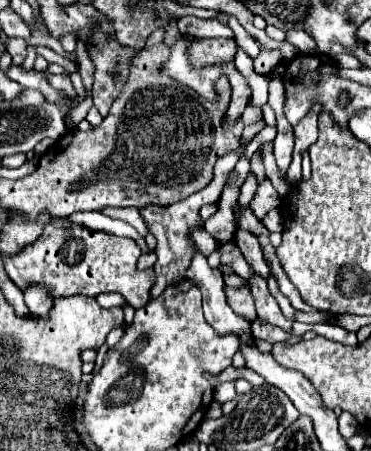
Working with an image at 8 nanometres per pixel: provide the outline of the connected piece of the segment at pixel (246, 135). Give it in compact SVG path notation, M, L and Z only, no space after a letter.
M262 119L260 122L256 122L256 124L253 124L252 126L245 127L242 133L241 143L247 146L254 136L265 126L266 123L264 122L264 119Z

